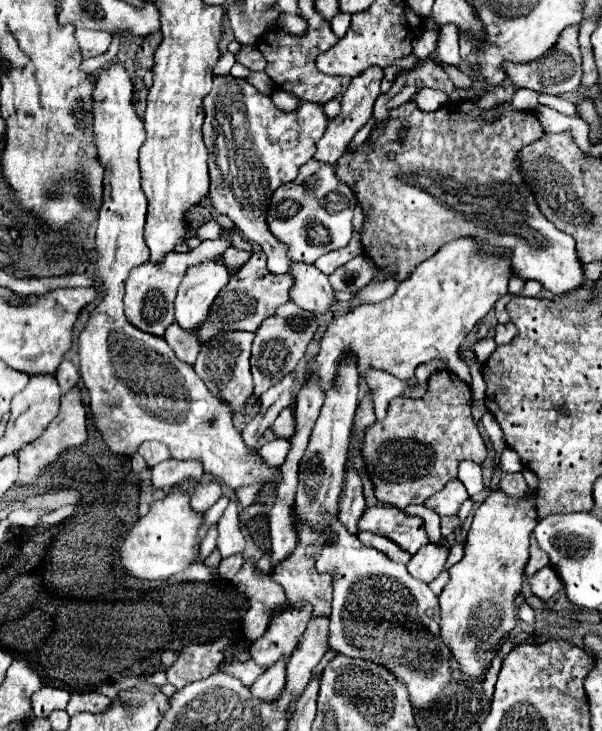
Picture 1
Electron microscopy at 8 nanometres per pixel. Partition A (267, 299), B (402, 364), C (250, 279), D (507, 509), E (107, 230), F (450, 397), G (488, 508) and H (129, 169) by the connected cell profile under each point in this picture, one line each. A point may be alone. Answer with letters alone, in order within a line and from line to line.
A C
B
D G
E H
F

